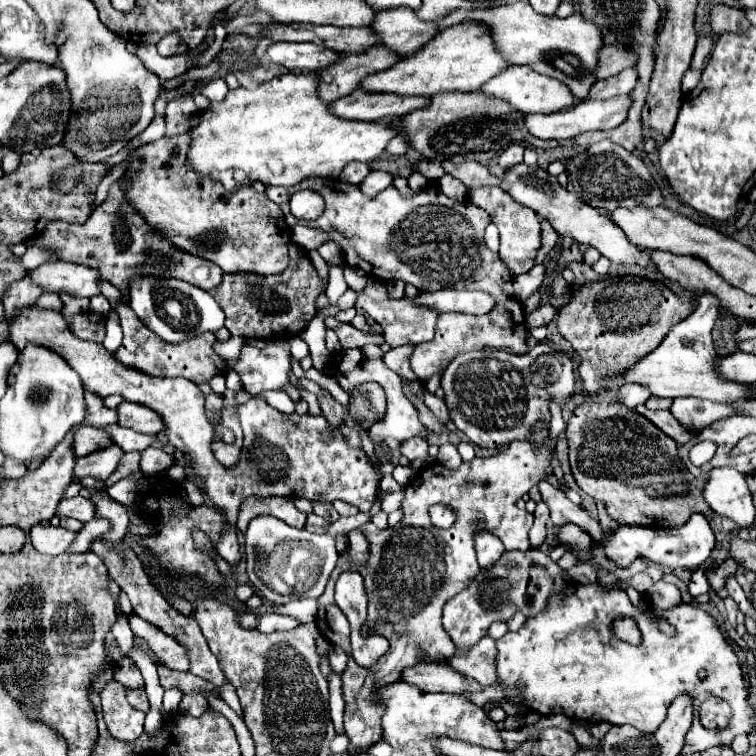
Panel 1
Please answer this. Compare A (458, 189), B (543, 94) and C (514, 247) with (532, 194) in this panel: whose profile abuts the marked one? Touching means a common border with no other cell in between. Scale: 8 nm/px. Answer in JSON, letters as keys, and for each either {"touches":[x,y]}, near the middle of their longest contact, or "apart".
{"A":"apart","B":"apart","C":{"touches":[518,202]}}

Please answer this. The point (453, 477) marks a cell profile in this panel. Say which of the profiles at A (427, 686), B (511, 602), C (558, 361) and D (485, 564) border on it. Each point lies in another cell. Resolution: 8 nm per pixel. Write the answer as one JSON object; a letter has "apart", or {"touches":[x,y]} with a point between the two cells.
{"A":{"touches":[421,663]},"B":{"touches":[443,607]},"C":{"touches":[517,439]},"D":{"touches":[475,547]}}

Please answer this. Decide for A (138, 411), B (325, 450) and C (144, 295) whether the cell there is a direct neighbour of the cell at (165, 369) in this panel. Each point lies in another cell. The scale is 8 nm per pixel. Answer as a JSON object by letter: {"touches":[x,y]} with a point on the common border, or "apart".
{"A":"apart","B":{"touches":[150,374]},"C":{"touches":[158,334]}}

